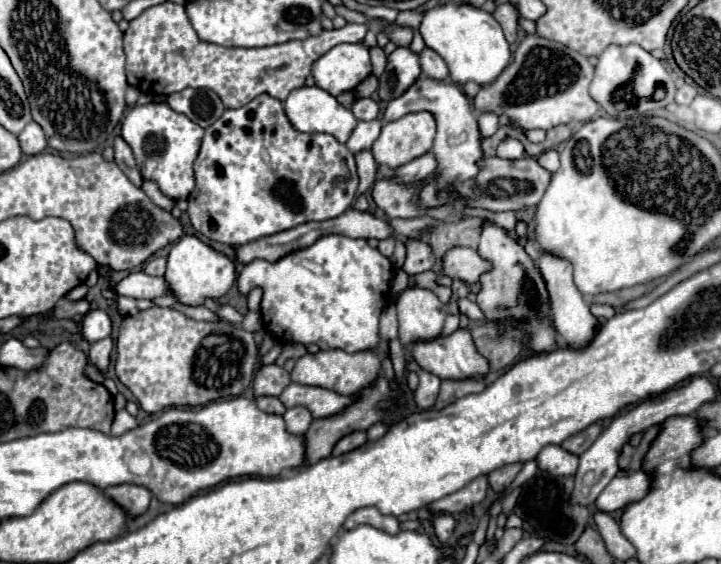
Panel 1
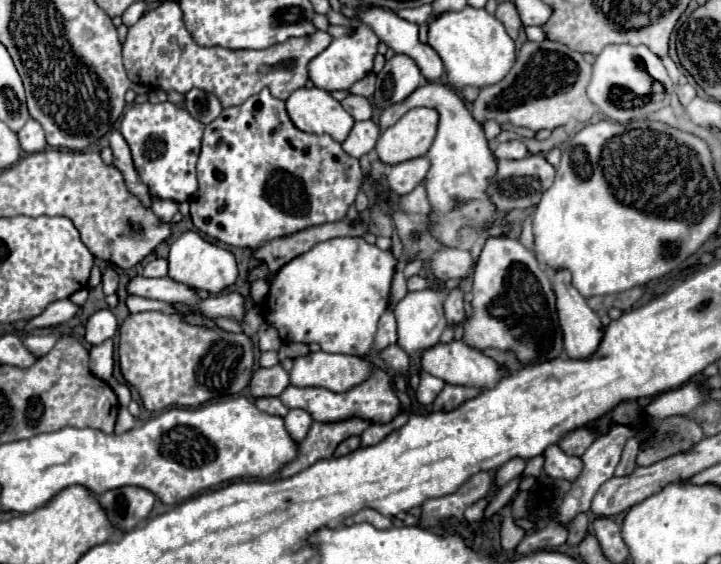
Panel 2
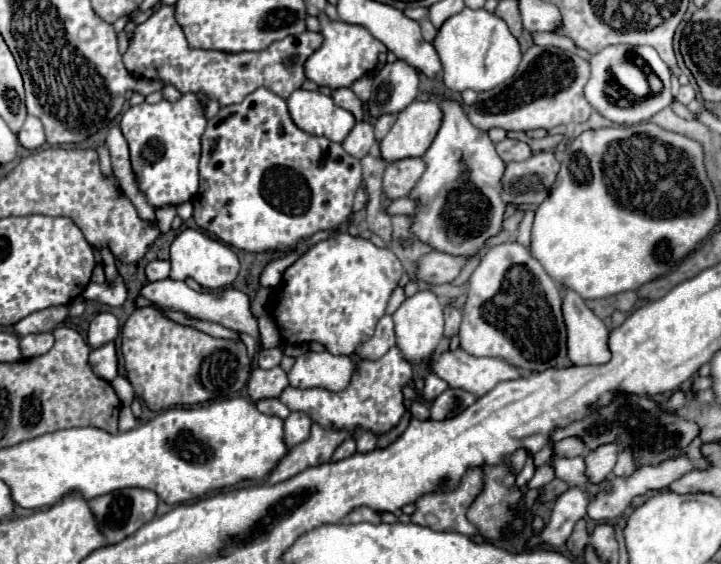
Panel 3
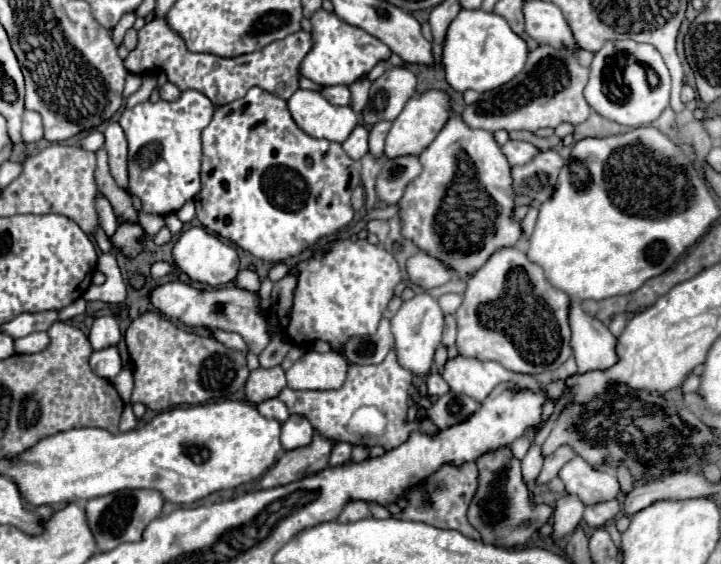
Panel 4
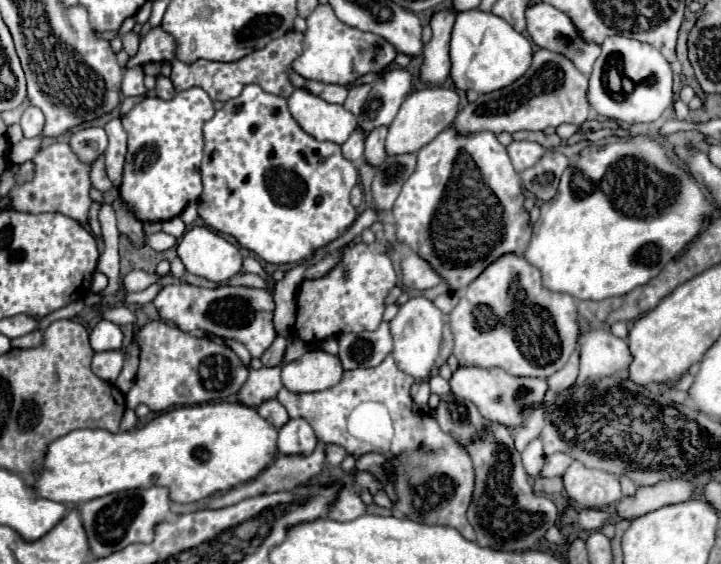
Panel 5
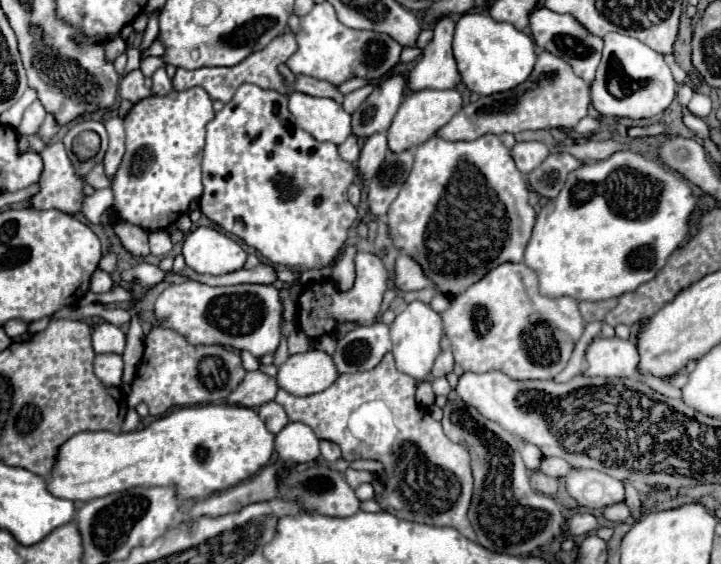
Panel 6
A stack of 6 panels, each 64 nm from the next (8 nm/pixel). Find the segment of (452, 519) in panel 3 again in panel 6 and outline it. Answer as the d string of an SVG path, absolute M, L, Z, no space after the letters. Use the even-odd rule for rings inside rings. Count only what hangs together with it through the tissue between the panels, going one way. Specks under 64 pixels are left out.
M388 352L376 368L368 372L340 374L338 380L324 392L310 396L292 396L284 390L278 390L274 400L286 410L290 422L300 420L308 424L320 440L336 442L342 448L342 456L346 460L358 460L358 458L380 460L388 474L388 484L380 500L380 506L386 508L386 512L402 520L412 520L432 526L452 526L468 540L476 540L476 534L466 518L472 498L472 470L470 470L468 450L462 444L450 442L448 436L442 432L440 422L436 422L428 412L420 410L420 406L414 400L414 392L416 392L416 380L408 374L398 372L394 366L394 358Z

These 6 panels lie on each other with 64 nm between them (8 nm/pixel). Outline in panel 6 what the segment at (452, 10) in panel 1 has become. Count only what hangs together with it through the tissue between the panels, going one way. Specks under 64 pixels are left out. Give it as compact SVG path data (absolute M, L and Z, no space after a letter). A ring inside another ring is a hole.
M486 12L464 14L456 22L452 50L454 50L454 60L458 64L462 84L480 96L504 92L518 86L528 78L536 62L532 38L516 30L508 22L492 20L492 16L488 16Z

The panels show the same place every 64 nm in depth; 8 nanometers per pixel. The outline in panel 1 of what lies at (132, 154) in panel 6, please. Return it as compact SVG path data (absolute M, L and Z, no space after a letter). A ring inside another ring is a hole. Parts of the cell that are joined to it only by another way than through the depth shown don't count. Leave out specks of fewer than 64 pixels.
M166 102L134 106L122 120L122 138L132 148L142 178L154 180L172 200L188 198L194 188L192 164L198 156L202 136L204 130L196 122L188 120L184 114L174 112Z

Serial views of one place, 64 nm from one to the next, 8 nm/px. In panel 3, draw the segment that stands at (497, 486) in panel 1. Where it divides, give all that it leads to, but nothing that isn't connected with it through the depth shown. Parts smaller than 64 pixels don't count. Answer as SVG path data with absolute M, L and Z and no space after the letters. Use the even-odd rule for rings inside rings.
M516 450L512 456L510 456L510 468L514 474L518 474L522 468L524 468L524 462L526 462L528 454L524 450Z

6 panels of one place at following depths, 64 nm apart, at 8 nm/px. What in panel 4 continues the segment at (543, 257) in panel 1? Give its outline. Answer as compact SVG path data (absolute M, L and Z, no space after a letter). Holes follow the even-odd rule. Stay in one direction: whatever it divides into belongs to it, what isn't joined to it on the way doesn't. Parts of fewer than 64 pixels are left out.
M572 298L568 320L572 330L570 346L578 364L578 372L606 370L618 360L616 338L612 336L612 332L606 328L604 322L586 314L580 300L576 298Z

